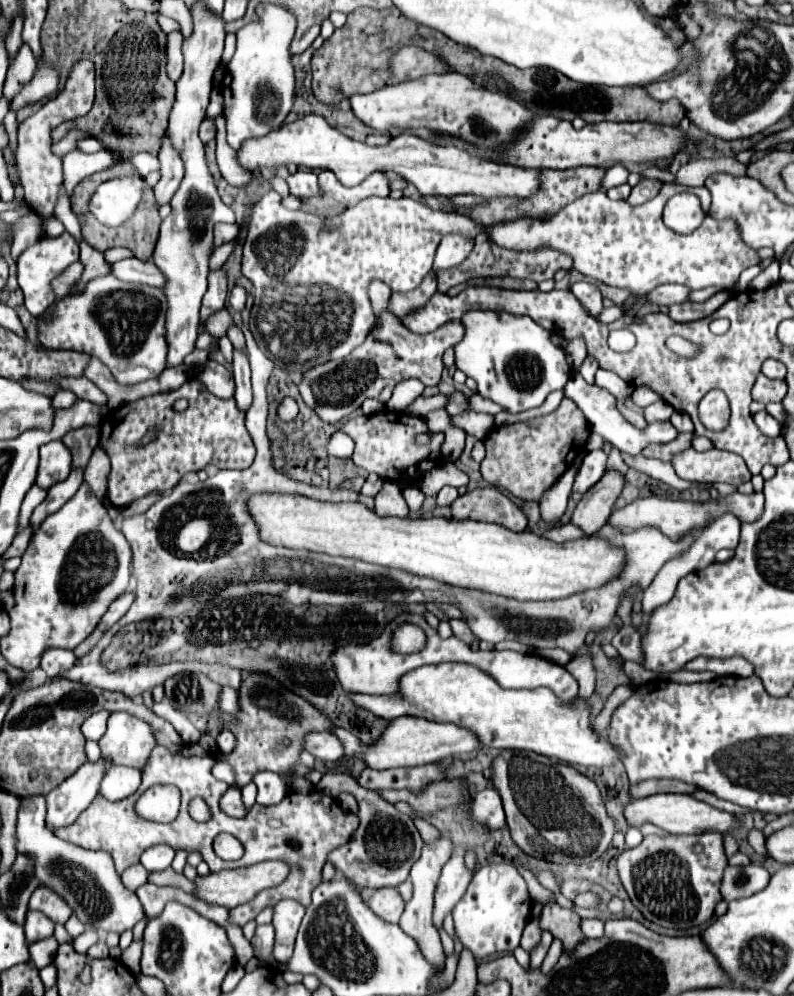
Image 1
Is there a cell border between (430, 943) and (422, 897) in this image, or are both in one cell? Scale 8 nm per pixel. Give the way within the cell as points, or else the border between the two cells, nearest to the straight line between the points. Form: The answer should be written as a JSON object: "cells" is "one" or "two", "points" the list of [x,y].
{"cells":"one","points":[[421,920]]}

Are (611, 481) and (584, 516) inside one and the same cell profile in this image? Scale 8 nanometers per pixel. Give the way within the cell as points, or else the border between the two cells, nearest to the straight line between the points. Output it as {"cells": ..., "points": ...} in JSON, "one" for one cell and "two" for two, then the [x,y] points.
{"cells":"one","points":[[597,496]]}

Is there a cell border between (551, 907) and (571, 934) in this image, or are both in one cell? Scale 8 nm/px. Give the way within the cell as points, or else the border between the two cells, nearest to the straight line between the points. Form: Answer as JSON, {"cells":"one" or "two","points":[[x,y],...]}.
{"cells":"one","points":[[558,920]]}

